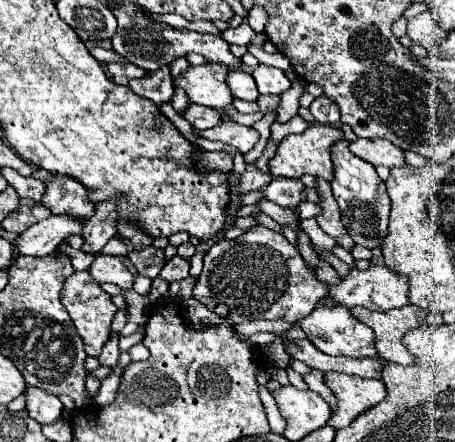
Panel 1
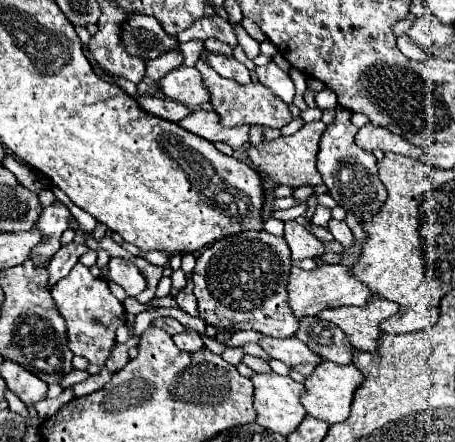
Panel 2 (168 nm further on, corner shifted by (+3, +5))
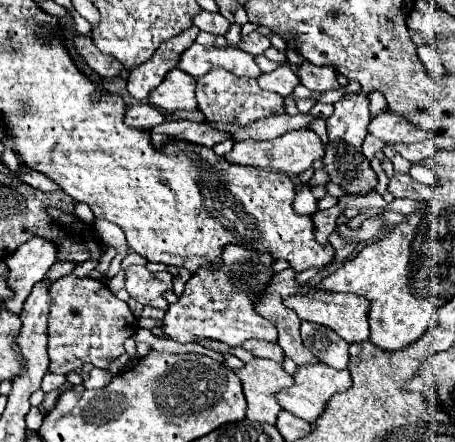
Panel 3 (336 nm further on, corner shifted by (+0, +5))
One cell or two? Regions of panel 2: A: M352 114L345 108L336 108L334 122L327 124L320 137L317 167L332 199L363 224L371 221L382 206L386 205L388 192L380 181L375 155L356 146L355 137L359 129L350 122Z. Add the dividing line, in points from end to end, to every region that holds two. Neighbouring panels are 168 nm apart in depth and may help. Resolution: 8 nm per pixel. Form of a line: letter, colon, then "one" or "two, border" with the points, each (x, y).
A: one

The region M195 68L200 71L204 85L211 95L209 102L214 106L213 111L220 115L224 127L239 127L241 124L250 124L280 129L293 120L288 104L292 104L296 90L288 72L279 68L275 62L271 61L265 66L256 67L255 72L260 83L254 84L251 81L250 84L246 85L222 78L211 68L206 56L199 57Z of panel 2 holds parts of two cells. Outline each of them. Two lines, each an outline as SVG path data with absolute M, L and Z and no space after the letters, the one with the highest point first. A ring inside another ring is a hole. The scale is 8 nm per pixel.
M206 56L199 57L196 61L195 68L200 71L204 80L204 85L208 88L211 95L211 104L213 111L220 115L221 123L224 127L239 127L241 124L250 124L252 126L271 126L271 128L282 128L284 125L293 120L289 105L285 104L281 98L266 88L263 84L252 83L242 85L233 80L222 78L220 74L211 68Z
M271 61L265 66L256 67L255 72L260 84L269 88L285 104L292 104L296 90L287 71L285 72Z

